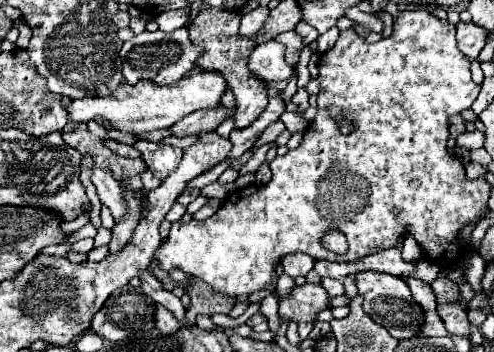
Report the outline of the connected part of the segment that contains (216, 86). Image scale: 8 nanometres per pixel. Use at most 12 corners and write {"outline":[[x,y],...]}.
{"outline":[[194,72],[170,86],[122,80],[66,104],[68,122],[120,132],[174,126],[220,104],[226,80]]}

